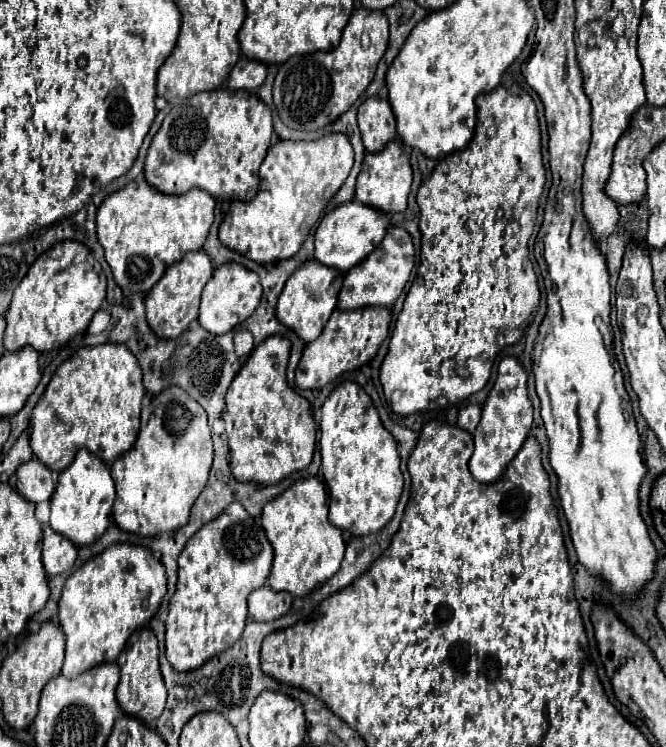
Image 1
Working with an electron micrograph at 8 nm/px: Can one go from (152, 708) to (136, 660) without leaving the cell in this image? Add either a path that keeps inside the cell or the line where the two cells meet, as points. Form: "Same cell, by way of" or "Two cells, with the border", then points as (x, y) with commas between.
Same cell, by way of (145, 693)

